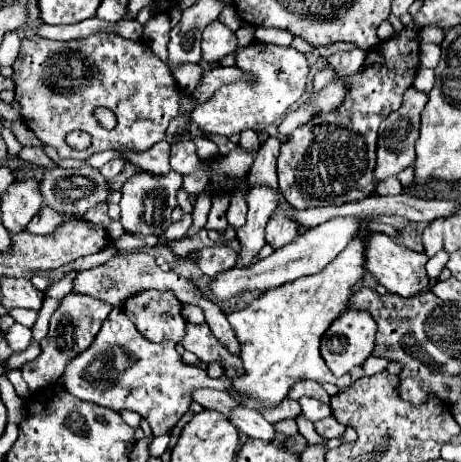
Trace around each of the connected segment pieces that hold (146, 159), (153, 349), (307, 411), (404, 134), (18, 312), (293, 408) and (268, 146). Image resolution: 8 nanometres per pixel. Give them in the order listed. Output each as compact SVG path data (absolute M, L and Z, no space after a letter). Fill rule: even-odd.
M157 142L151 150L143 152L143 154L137 154L137 152L123 152L127 154L127 158L137 164L139 168L147 170L147 172L153 172L153 174L167 174L171 170L169 166L169 142Z
M113 308L103 322L95 342L69 362L65 374L65 388L73 396L105 406L111 410L139 412L151 426L153 436L169 432L191 404L191 392L197 388L231 388L229 378L209 378L205 370L185 366L173 342L149 342L121 308Z
M301 398L299 404L301 404L301 410L303 410L303 416L311 422L317 422L325 416L331 416L331 408L325 406L323 402L315 400L315 398Z
M413 86L405 92L403 104L399 110L391 112L379 126L377 140L377 166L375 166L375 184L383 182L389 176L397 176L401 170L415 162L415 142L419 138L419 116L427 104L427 94L415 90Z
M21 308L11 309L9 315L12 316L16 322L29 328L33 326L38 316L36 311Z
M285 398L285 402L281 402L277 408L273 410L265 410L263 416L271 422L271 424L277 424L281 420L297 420L299 416L299 408L297 408L297 400L291 400L291 398Z
M269 136L263 144L261 150L255 156L255 162L249 170L249 184L269 184L273 188L277 188L277 170L275 170L275 162L277 162L277 154L281 150L281 140L277 136Z

